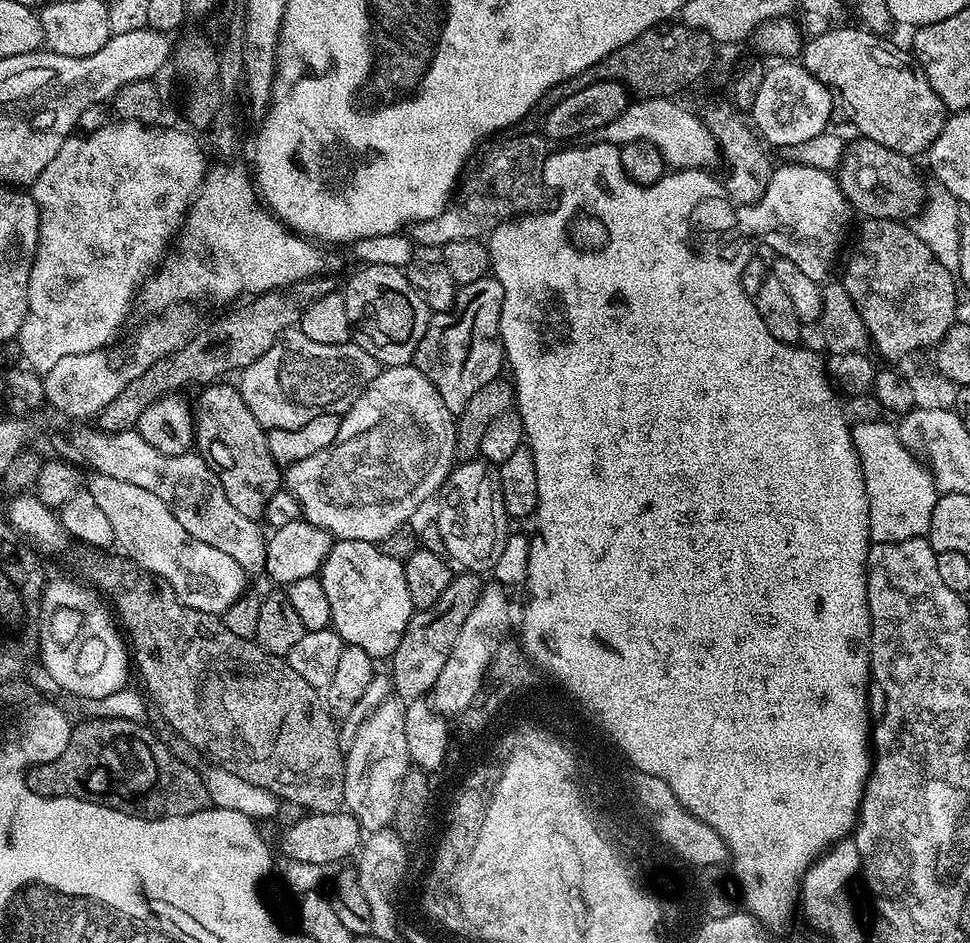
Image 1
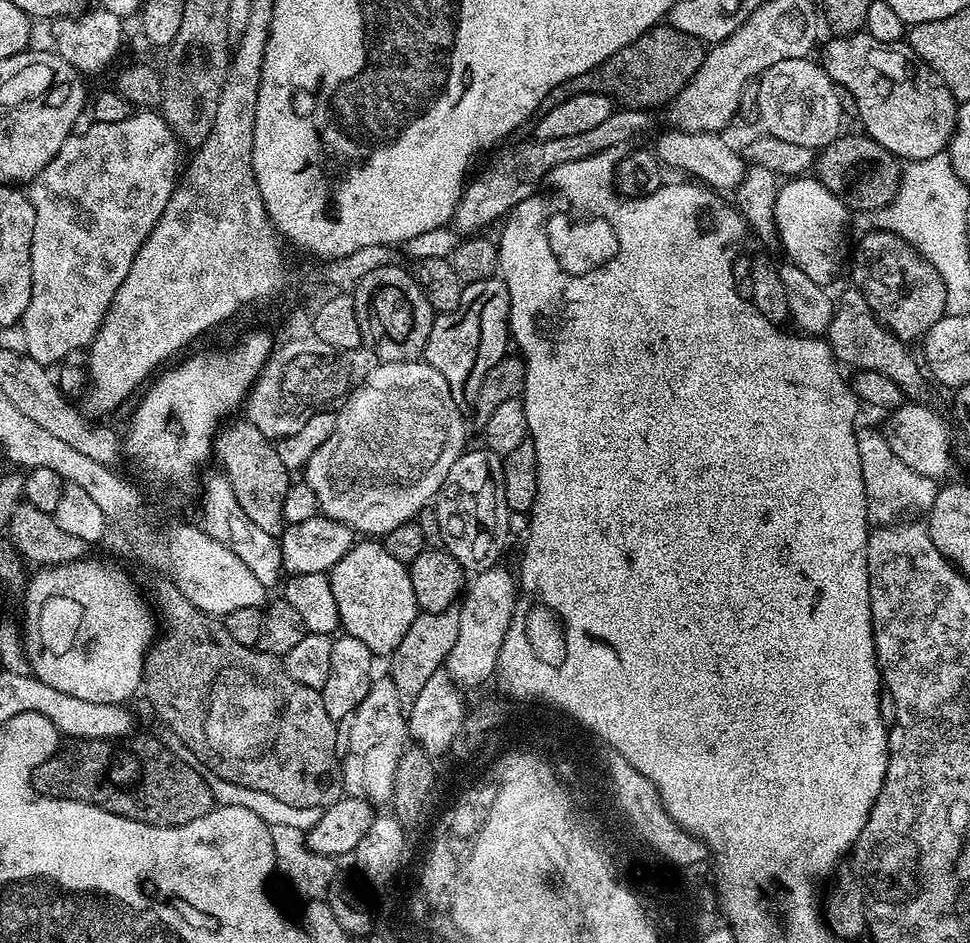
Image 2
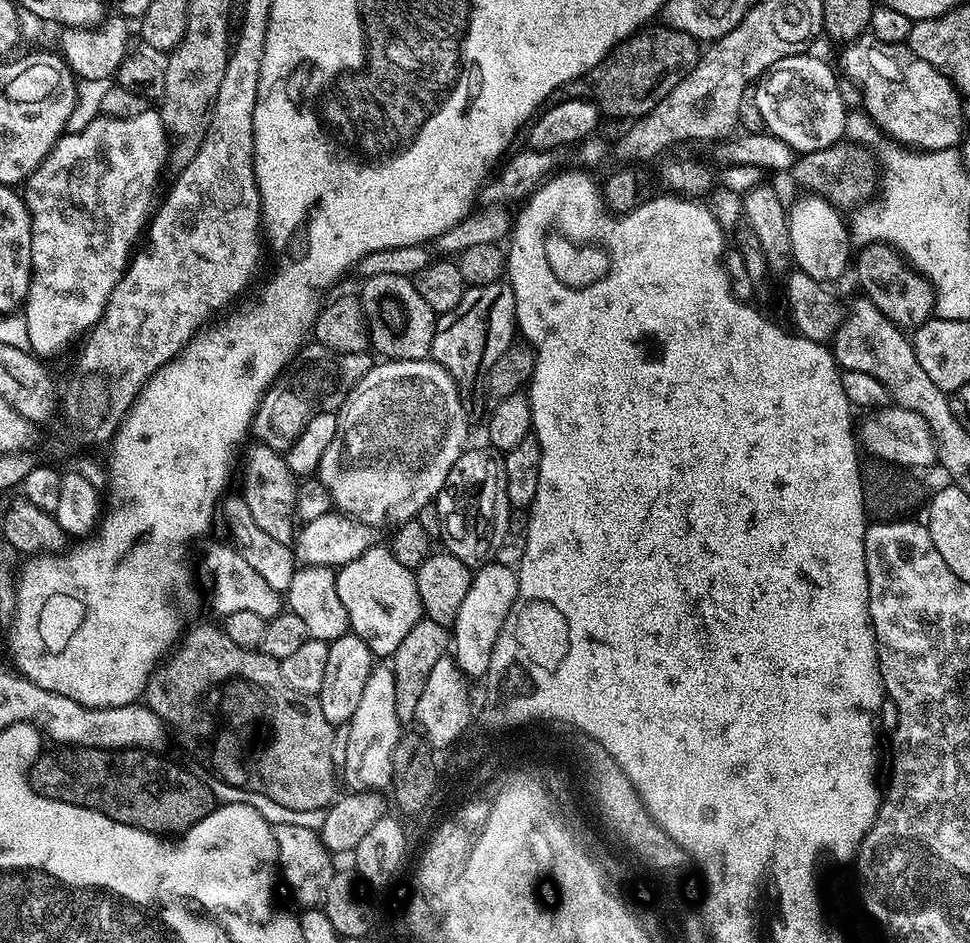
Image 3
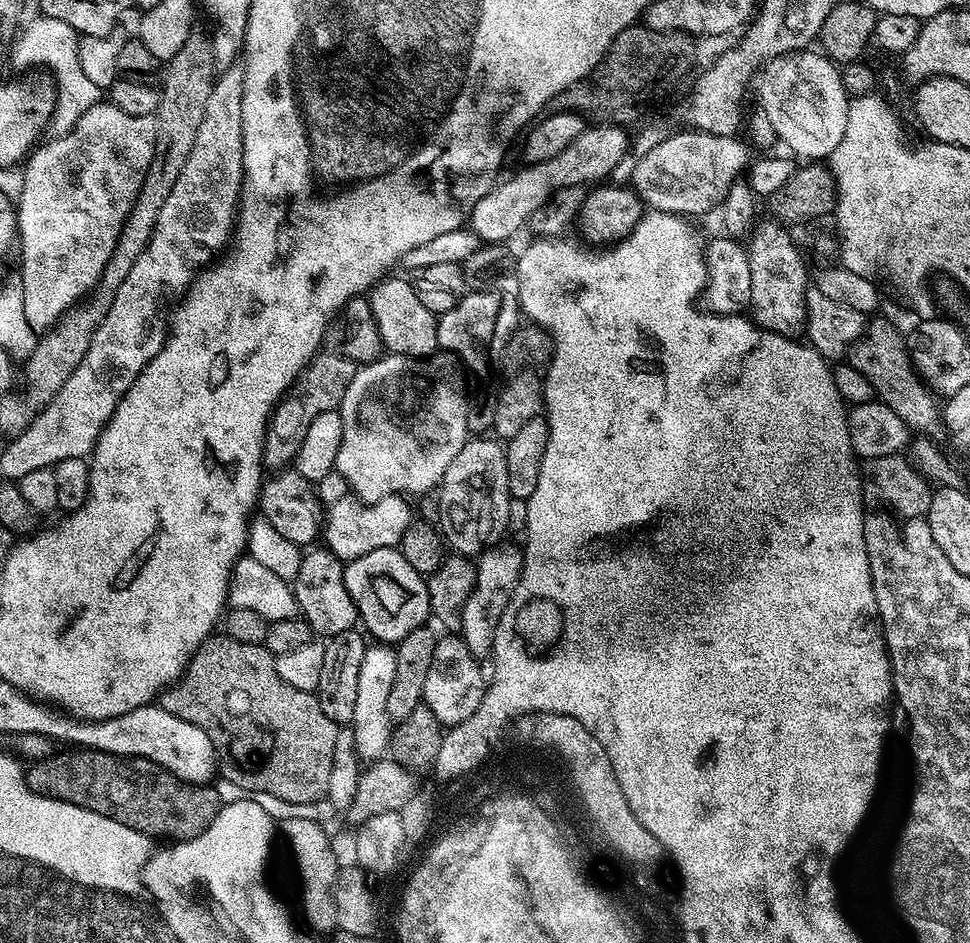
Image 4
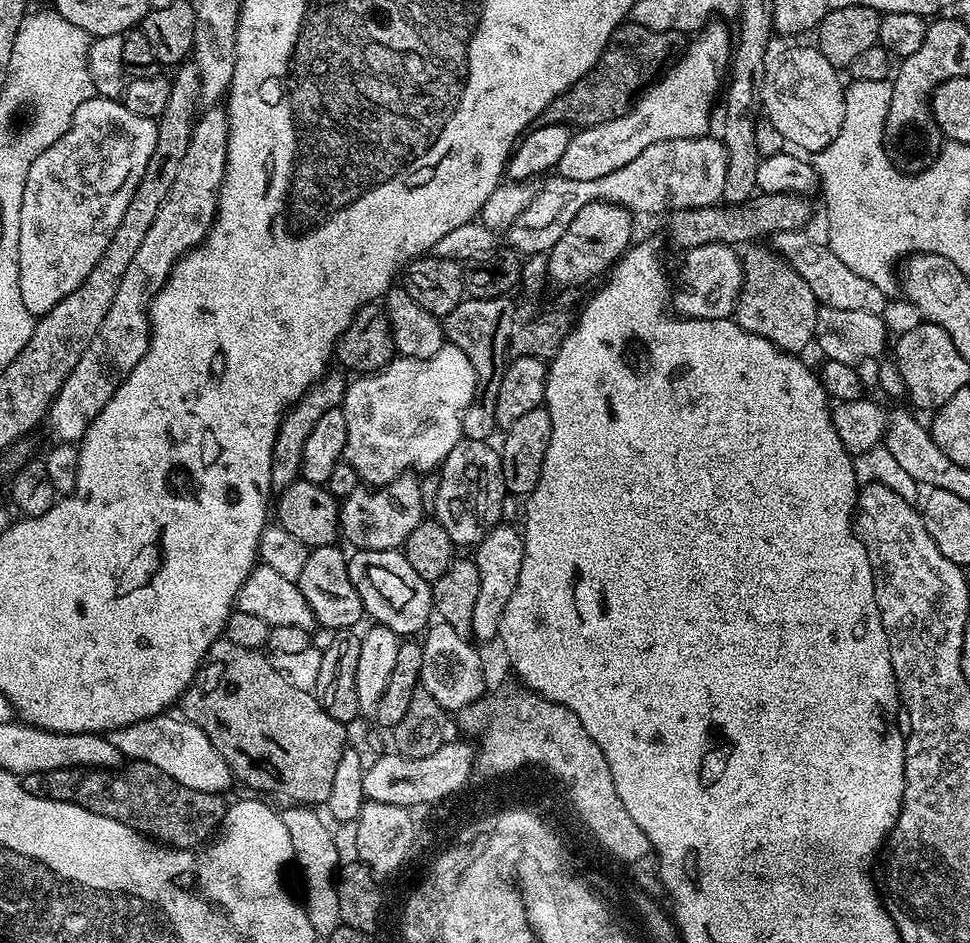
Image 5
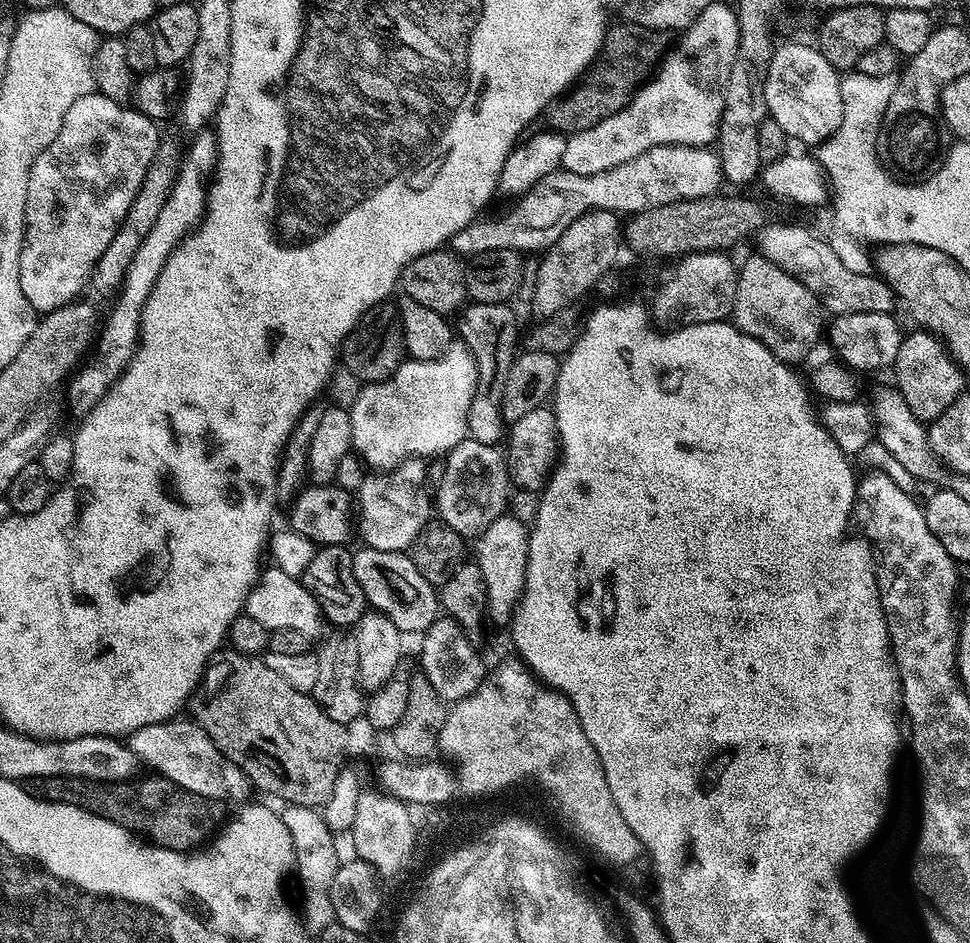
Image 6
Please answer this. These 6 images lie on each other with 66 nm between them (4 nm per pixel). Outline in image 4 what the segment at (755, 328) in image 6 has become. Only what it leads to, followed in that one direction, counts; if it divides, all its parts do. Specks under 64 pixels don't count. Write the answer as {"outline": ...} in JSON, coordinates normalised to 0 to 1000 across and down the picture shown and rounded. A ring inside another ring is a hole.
{"outline":[[[799,231],[786,232],[776,241],[770,256],[773,278],[773,337],[781,347],[803,356],[824,357],[832,341],[830,309],[835,301],[835,288],[829,281],[829,271],[821,264],[809,239]]]}

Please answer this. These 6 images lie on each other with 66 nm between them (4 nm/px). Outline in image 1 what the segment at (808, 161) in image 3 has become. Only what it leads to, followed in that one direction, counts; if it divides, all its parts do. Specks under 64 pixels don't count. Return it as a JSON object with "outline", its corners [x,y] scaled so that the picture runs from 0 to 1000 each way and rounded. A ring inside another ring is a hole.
{"outline":[[[882,146],[871,156],[860,188],[874,215],[884,226],[888,225],[888,230],[932,235],[947,229],[955,211],[955,198],[940,174],[943,173],[939,165],[931,165],[900,148]]]}

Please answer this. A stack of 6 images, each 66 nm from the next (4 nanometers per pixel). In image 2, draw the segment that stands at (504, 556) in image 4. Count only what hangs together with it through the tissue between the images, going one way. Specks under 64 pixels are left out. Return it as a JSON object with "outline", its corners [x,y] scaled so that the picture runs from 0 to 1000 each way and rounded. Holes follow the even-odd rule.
{"outline":[[[520,600],[502,602],[499,607],[490,608],[473,637],[474,659],[472,660],[472,681],[468,681],[468,689],[464,689],[460,705],[462,718],[466,724],[478,732],[488,732],[499,725],[511,710],[513,694],[518,687],[518,681],[522,677],[522,668],[528,659],[528,652],[532,646],[534,631],[534,615],[520,603]]]}

